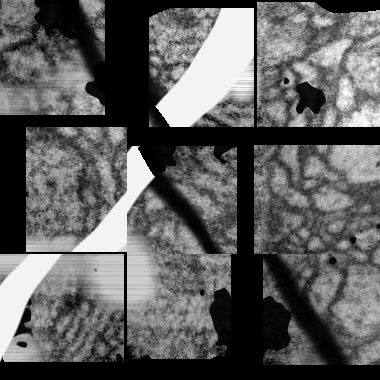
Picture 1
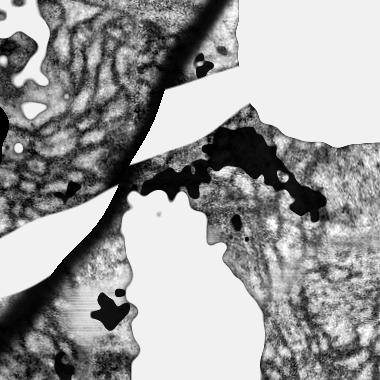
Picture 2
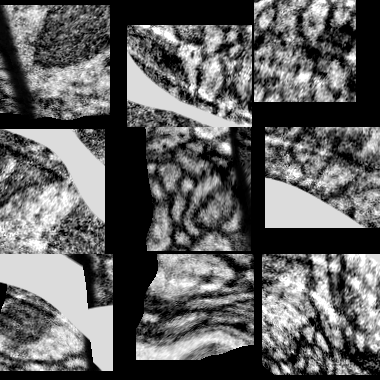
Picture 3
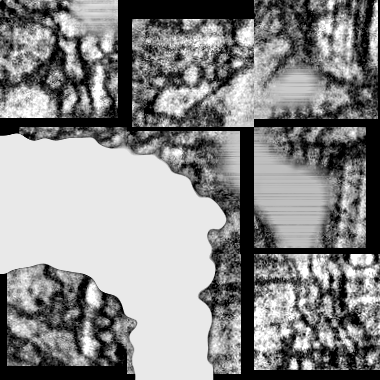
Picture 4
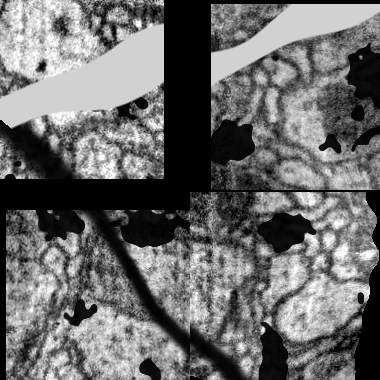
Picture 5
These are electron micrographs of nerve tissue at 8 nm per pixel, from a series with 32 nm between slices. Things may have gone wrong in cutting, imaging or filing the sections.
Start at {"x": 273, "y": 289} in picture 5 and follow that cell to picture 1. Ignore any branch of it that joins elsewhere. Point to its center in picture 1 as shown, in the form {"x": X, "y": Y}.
{"x": 327, "y": 278}

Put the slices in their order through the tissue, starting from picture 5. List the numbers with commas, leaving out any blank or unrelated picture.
5, 3, 2, 1, 4

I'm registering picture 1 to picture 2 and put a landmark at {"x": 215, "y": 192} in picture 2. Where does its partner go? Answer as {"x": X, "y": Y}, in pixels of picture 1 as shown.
{"x": 160, "y": 227}

